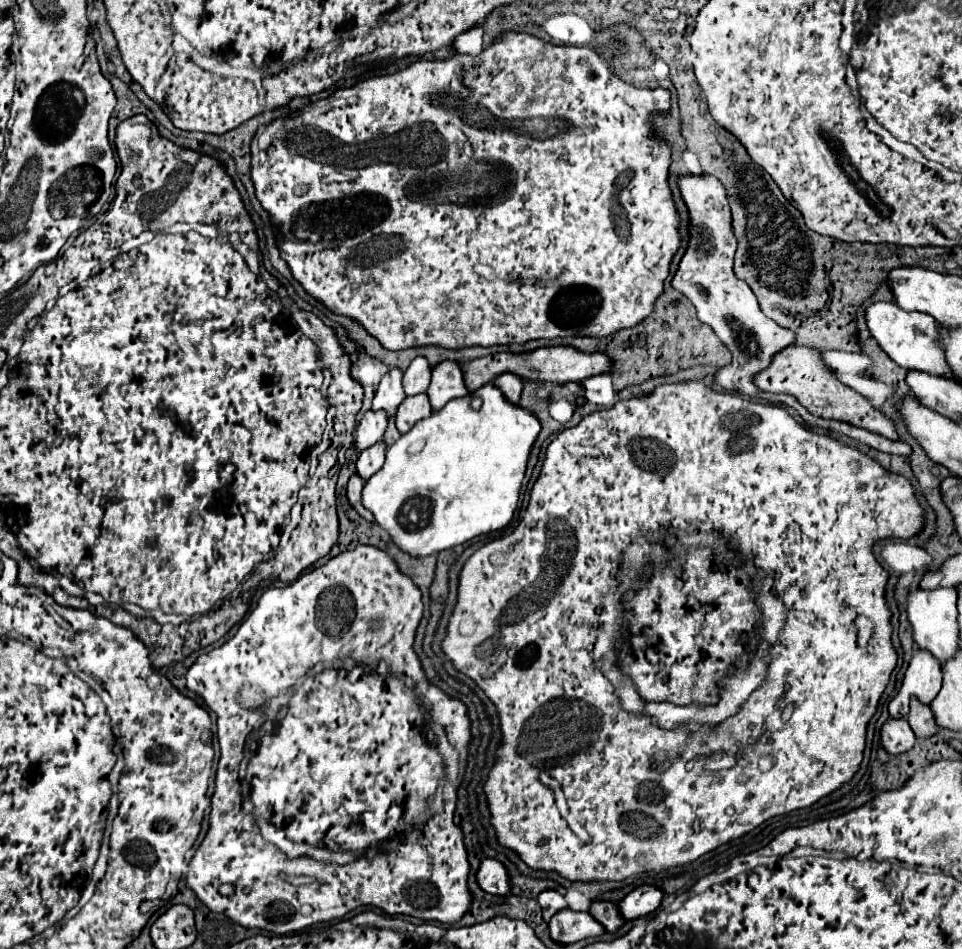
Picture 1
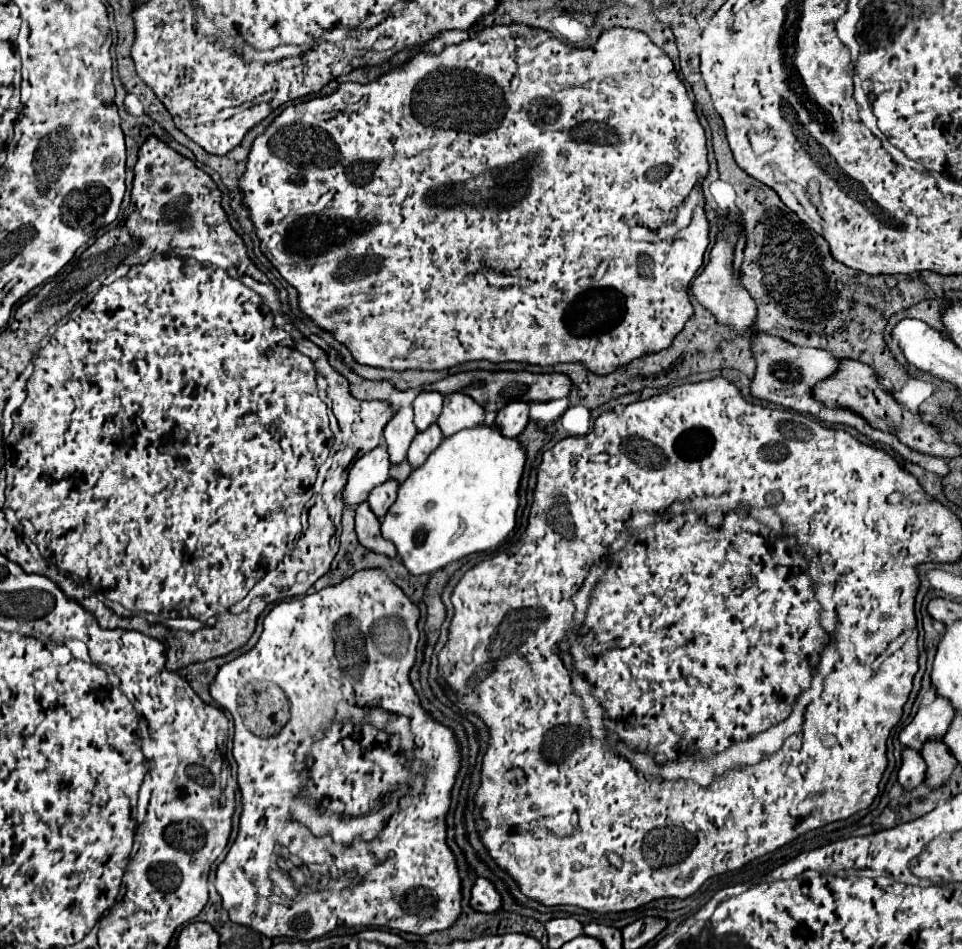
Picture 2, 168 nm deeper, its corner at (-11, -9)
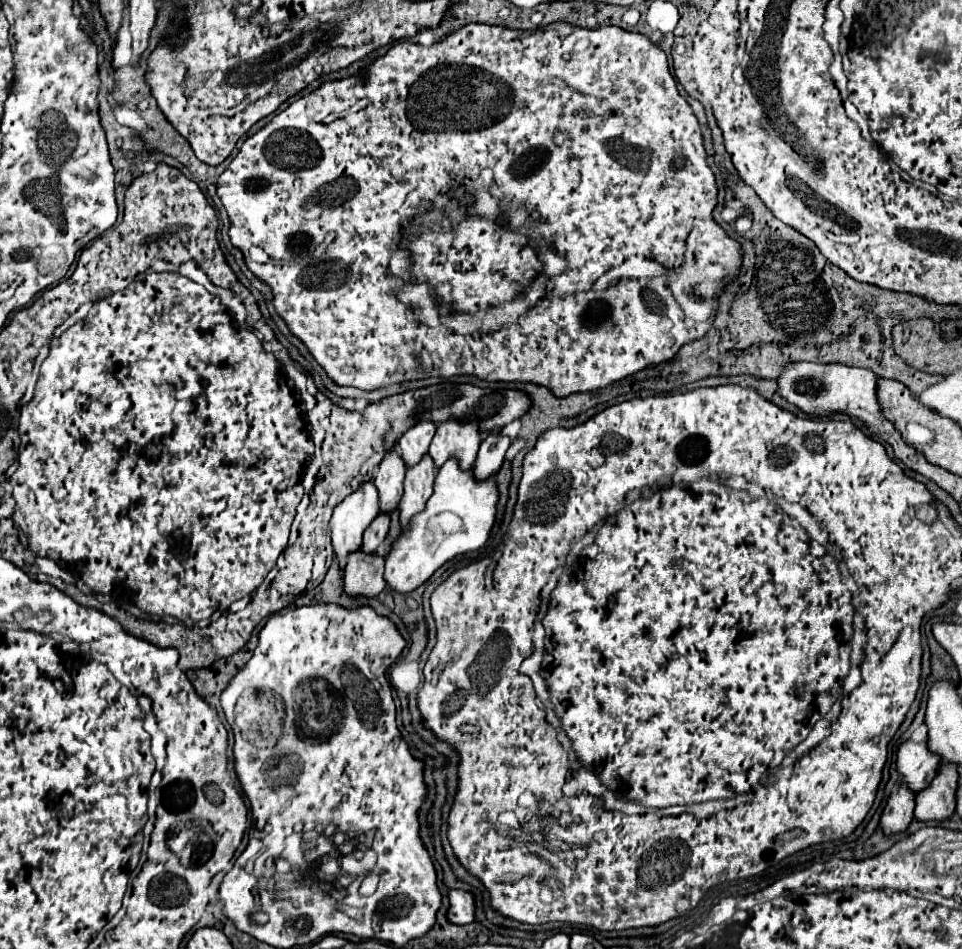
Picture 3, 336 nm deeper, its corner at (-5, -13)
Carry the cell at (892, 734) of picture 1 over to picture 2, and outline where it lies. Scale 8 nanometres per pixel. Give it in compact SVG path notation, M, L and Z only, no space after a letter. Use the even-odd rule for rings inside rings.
M904 747L902 767L898 771L898 783L904 789L914 789L924 781L924 775L926 775L926 763L922 759L922 753L916 753L916 749Z

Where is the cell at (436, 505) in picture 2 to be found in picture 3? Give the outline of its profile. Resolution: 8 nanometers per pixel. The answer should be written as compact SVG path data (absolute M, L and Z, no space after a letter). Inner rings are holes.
M456 459L446 461L436 473L434 493L428 499L426 509L412 519L408 531L402 531L398 541L392 545L384 573L388 587L396 593L406 595L422 583L426 583L432 577L432 573L446 561L454 559L456 555L480 549L488 541L490 529L494 525L496 505L498 489L494 477L486 481L476 481L472 469L464 473L460 471ZM452 515L458 517L456 527L450 525Z

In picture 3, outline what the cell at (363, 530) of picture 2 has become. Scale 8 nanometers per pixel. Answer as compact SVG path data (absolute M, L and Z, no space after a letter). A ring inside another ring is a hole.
M356 551L348 557L344 571L344 591L350 597L376 597L384 591L384 557Z

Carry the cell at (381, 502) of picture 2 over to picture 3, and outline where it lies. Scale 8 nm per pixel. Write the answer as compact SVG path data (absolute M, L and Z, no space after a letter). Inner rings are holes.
M378 515L372 525L366 529L364 533L364 543L362 543L362 551L366 553L376 553L376 549L380 547L380 543L386 539L388 535L388 525L390 525L390 517L388 515Z

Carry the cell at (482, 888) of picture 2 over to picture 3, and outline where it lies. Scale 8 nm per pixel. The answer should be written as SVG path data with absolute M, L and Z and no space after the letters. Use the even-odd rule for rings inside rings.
M452 889L448 891L450 909L448 909L448 921L454 925L468 925L474 921L474 897L472 893Z

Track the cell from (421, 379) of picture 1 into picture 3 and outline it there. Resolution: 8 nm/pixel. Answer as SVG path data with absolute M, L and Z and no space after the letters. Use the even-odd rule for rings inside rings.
M422 421L418 425L414 425L412 429L408 429L400 441L398 441L398 449L400 449L400 457L404 461L404 465L410 469L410 465L418 465L418 461L422 459L422 455L428 453L428 445L434 437L436 425L430 421Z

